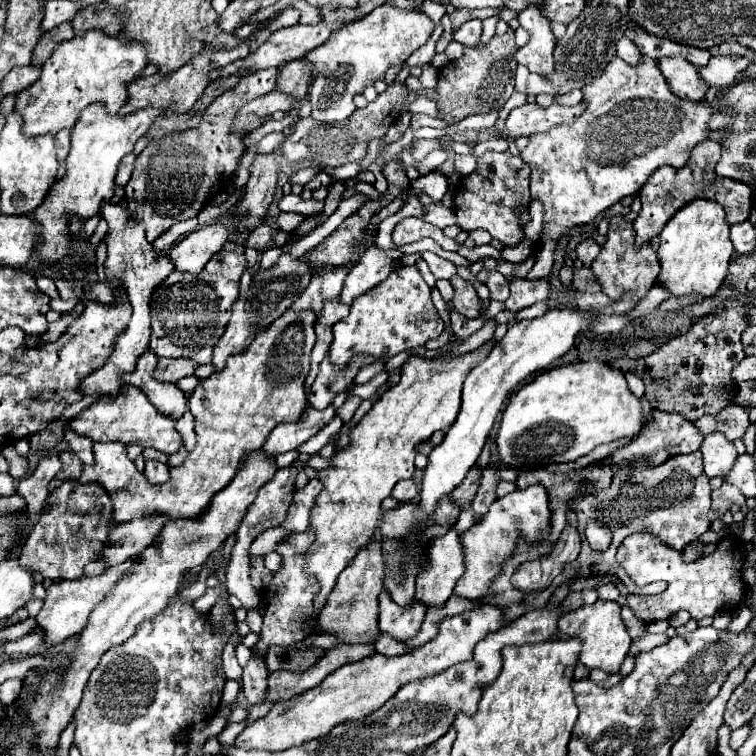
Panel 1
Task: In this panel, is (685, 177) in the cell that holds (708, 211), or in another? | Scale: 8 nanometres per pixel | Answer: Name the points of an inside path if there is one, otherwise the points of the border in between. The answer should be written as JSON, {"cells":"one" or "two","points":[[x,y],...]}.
{"cells":"two","points":[[657,239],[664,226],[670,221],[670,218],[682,206],[698,198],[719,202],[724,207],[724,210],[726,210],[727,219],[731,225]]}

